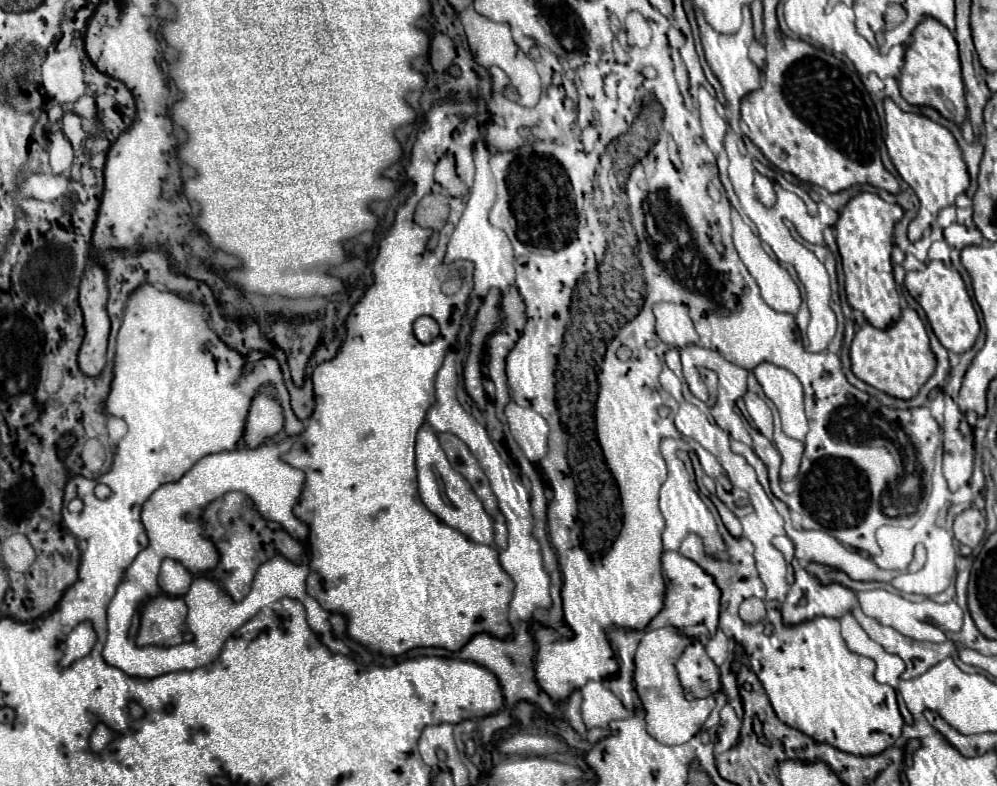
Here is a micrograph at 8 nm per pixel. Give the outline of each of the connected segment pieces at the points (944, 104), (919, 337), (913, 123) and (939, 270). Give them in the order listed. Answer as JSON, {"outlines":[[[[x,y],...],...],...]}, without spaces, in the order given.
{"outlines":[[[[925,16],[913,30],[911,42],[907,44],[905,60],[901,66],[901,74],[897,78],[901,96],[911,104],[927,104],[937,108],[947,120],[953,120],[957,126],[963,126],[967,118],[967,104],[965,104],[965,86],[959,68],[959,54],[957,42],[953,34],[943,26],[939,20]]],[[[905,308],[899,320],[885,330],[879,330],[869,322],[865,322],[855,332],[849,352],[851,352],[851,370],[859,380],[889,396],[903,400],[913,398],[935,370],[935,356],[929,348],[927,330],[919,314],[911,308]]],[[[885,98],[883,106],[887,122],[887,152],[901,178],[915,190],[921,200],[921,208],[909,224],[909,240],[917,242],[931,228],[933,220],[937,218],[937,212],[947,206],[953,206],[955,198],[969,188],[971,180],[959,144],[945,126],[933,122],[927,116],[903,112],[891,98]]],[[[931,260],[925,270],[907,272],[905,288],[909,290],[911,296],[915,296],[919,306],[925,310],[935,336],[949,352],[963,354],[975,344],[981,328],[979,328],[977,312],[973,308],[973,302],[967,294],[967,288],[963,284],[963,278],[959,276],[959,272],[955,272],[953,268],[947,268],[939,260]]]]}

